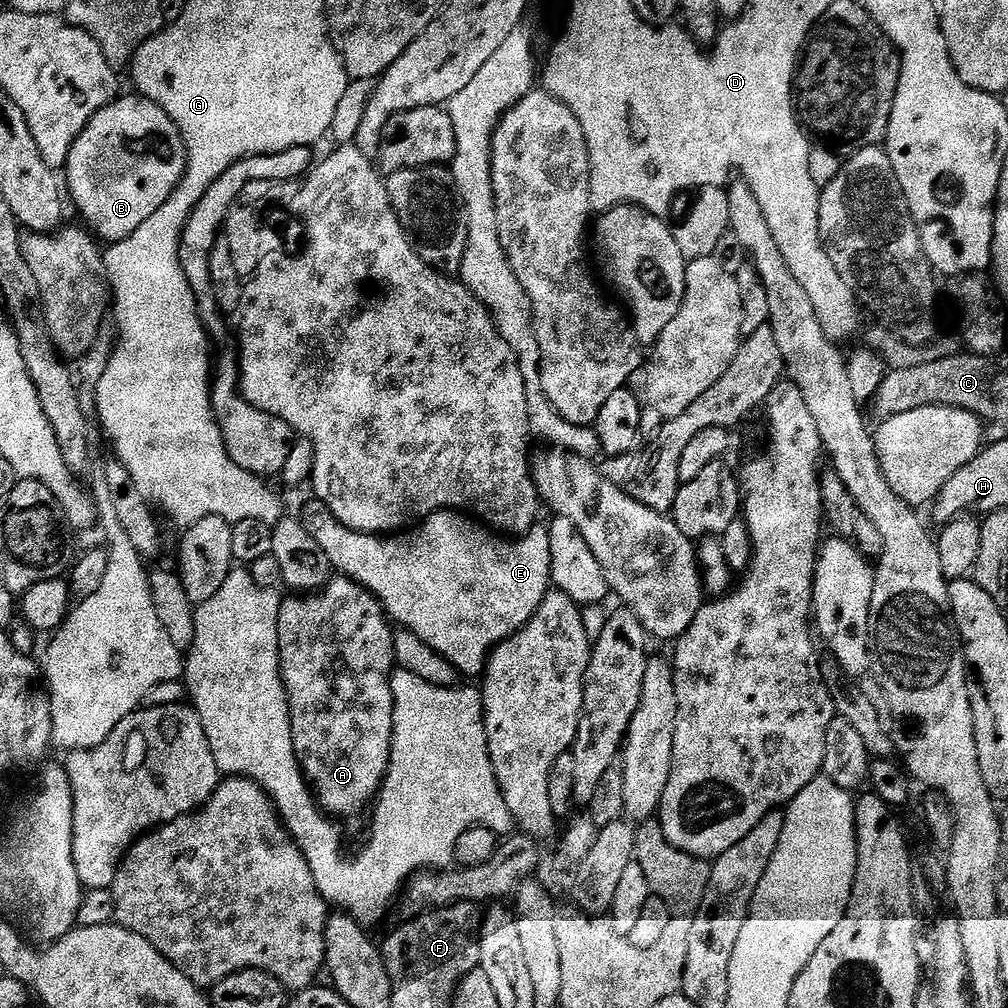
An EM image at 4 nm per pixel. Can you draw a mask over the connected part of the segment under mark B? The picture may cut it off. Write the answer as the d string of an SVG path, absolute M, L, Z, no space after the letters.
M139 94L131 95L121 95L102 110L98 110L94 118L90 118L82 134L78 134L66 165L67 195L70 200L72 195L77 210L84 215L83 223L101 241L108 240L109 245L130 238L130 234L134 234L134 230L138 230L138 226L142 226L142 222L146 222L150 214L154 214L165 204L170 194L174 194L179 186L188 165L188 147L184 145L182 134L170 114L166 114L166 110L162 110L162 106L158 106L153 100Z

